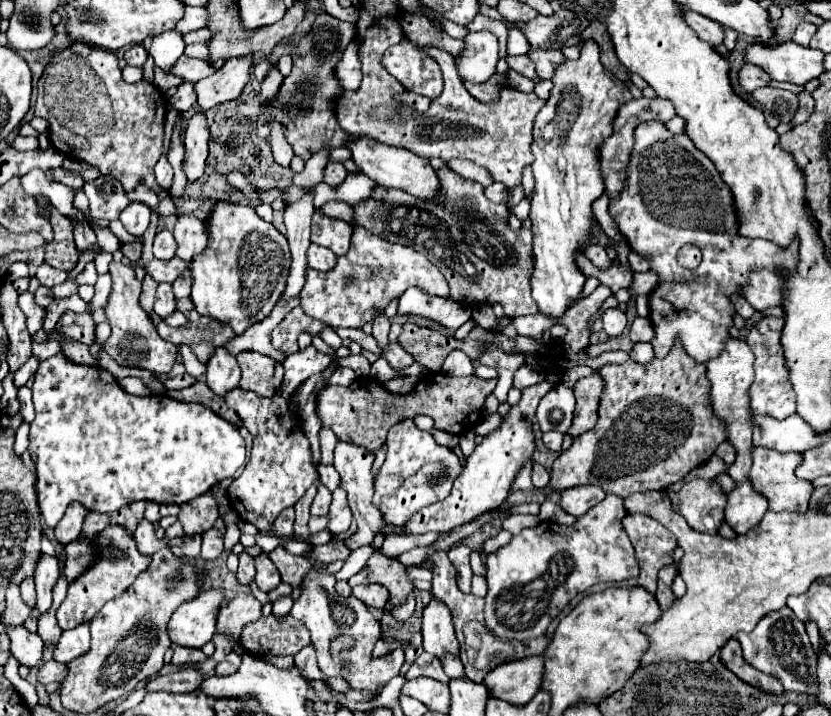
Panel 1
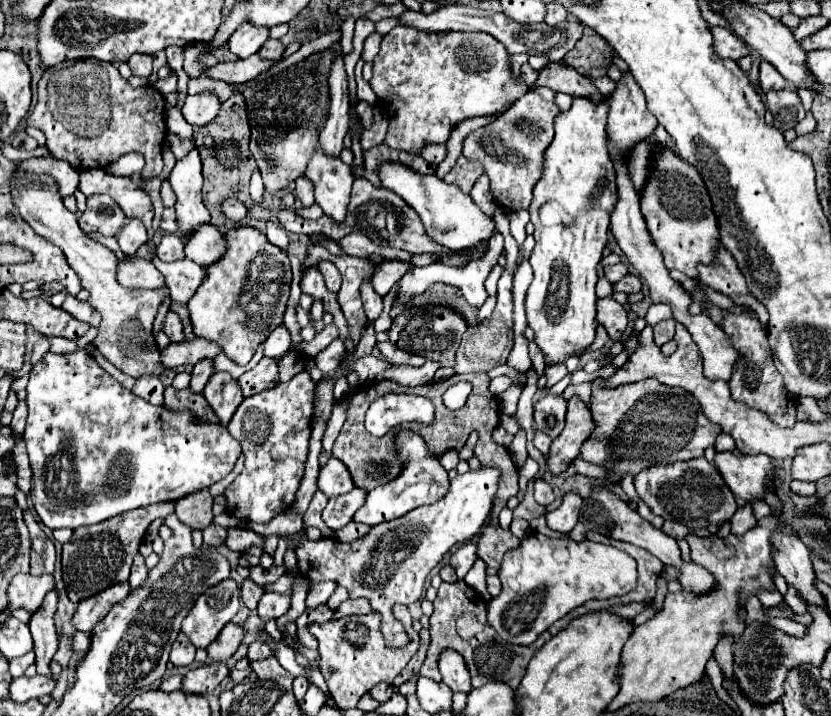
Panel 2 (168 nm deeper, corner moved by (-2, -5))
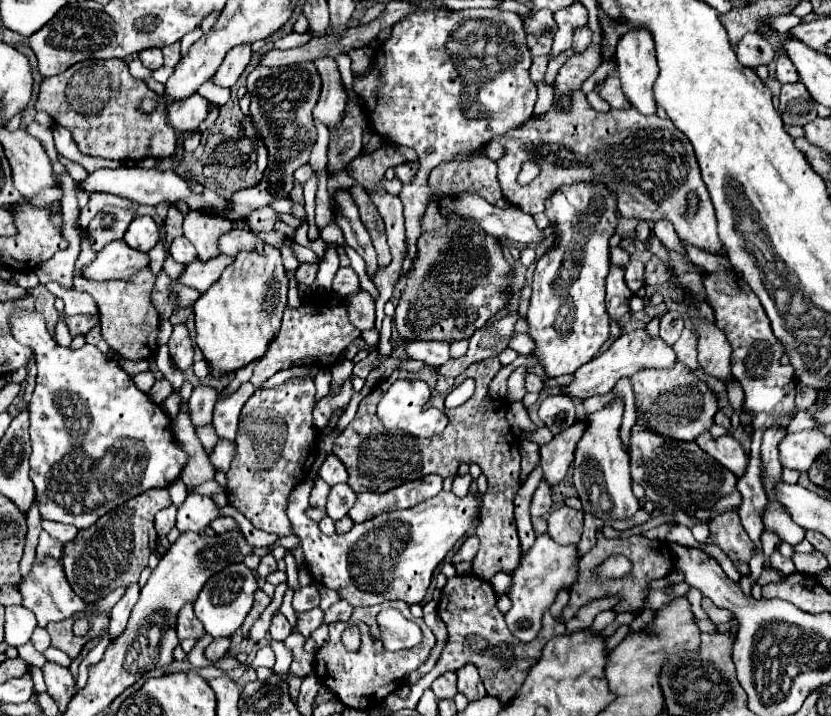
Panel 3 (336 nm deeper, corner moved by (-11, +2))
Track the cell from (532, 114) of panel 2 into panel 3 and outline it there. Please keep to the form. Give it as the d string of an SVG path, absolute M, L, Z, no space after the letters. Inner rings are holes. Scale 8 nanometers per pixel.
M576 91L572 95L570 111L552 105L544 117L530 119L520 129L496 137L496 141L506 149L506 155L498 161L498 181L504 199L528 215L542 213L546 199L550 193L556 193L560 185L600 181L608 185L608 191L616 193L616 207L622 217L644 221L668 219L676 233L690 245L712 255L718 255L722 249L716 233L714 207L700 177L692 143L668 119L660 119L658 115L644 117L642 113L636 113L636 109L598 113L590 107L586 93ZM524 161L534 161L542 169L530 185L518 185L516 181ZM690 195L698 197L694 215L688 215Z

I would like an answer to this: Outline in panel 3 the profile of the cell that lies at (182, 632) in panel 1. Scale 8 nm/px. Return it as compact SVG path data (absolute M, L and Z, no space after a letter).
M232 563L222 571L214 573L214 577L206 581L204 589L194 601L194 613L202 621L206 633L210 633L212 637L230 637L242 625L244 617L250 613L256 591L258 591L256 575L244 563Z

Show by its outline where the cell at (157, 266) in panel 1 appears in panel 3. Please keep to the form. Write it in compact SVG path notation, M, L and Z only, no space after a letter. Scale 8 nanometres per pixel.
M114 241L106 245L98 257L82 269L82 277L90 281L108 281L134 275L138 269L148 267L150 259L146 253L140 253L128 247L124 241Z

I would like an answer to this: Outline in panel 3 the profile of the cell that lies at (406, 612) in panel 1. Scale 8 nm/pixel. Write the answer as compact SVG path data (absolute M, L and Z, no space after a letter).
M306 477L300 485L296 485L296 489L292 489L292 497L288 501L288 519L292 521L294 533L302 539L302 551L312 579L328 589L338 591L340 599L348 601L352 607L356 605L370 607L394 599L406 601L408 605L420 603L426 595L434 569L448 555L454 543L460 541L472 529L472 523L474 519L478 519L478 511L480 511L480 499L476 499L474 495L466 495L464 499L458 499L452 491L442 491L436 497L412 509L382 513L382 517L374 517L370 521L354 525L346 535L324 535L318 523L306 515L310 489L312 489L310 477Z

